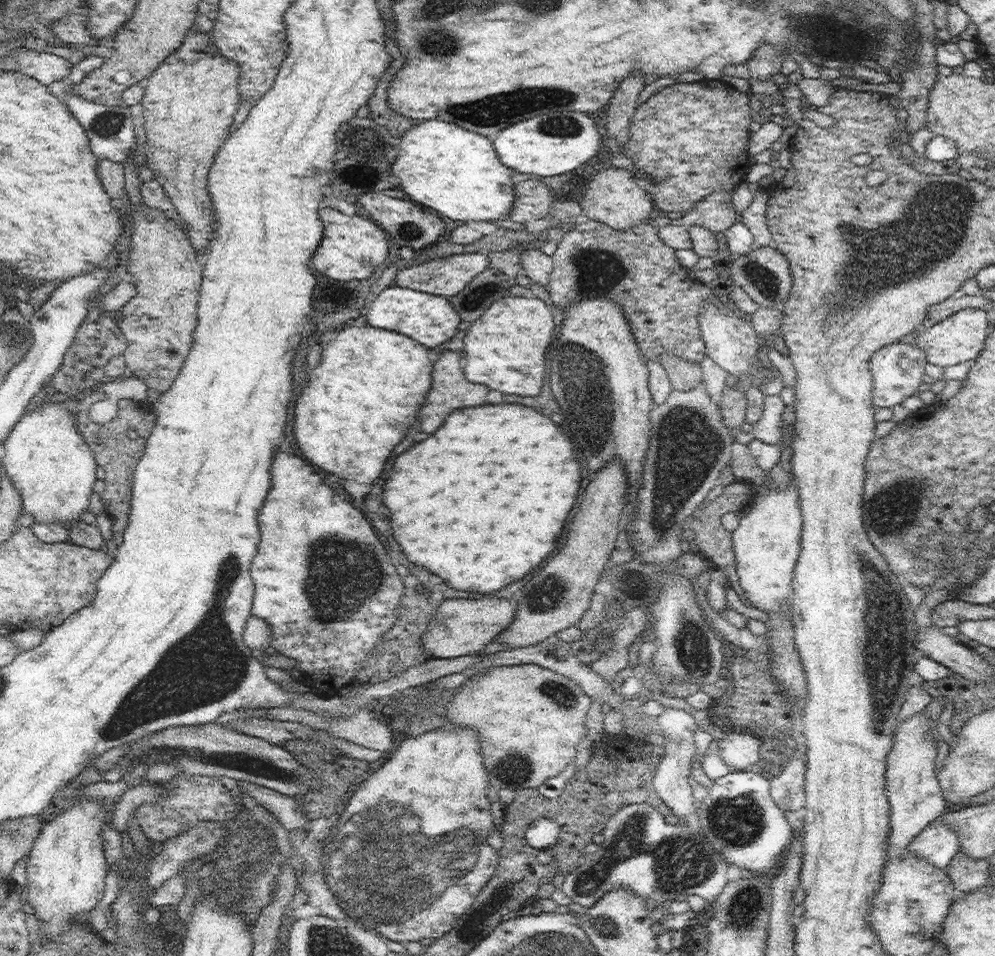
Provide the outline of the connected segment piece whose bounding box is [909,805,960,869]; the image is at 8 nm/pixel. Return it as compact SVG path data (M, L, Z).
M949 805L938 819L929 824L909 844L909 852L936 868L948 867L960 850L960 841L954 829L941 822L942 816L946 816L950 809L952 807Z

